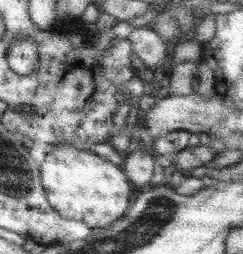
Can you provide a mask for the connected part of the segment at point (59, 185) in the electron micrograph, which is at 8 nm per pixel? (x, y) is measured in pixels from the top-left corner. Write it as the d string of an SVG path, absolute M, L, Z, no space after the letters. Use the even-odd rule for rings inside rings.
M57 143L39 165L40 183L53 210L65 219L83 221L91 229L104 229L123 216L133 186L121 166L69 143Z

